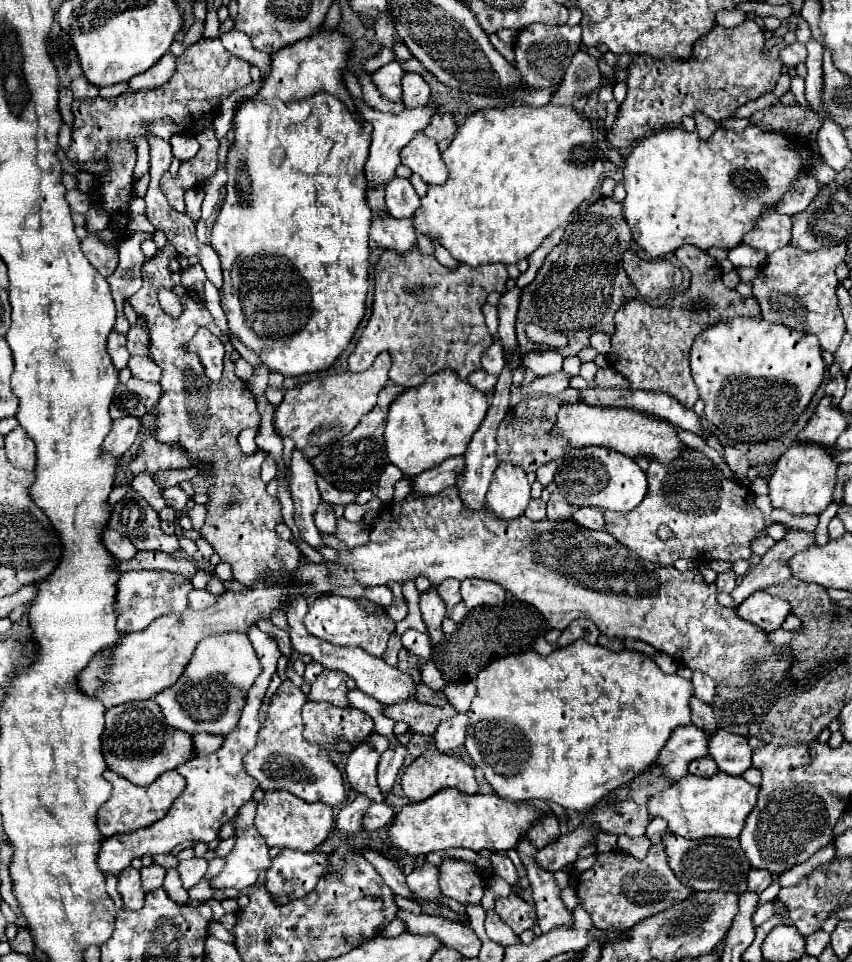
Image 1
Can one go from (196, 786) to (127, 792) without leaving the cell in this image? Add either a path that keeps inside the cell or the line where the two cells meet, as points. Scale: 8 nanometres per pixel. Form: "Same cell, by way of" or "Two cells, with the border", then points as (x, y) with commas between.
Two cells, with the border (135, 831), (150, 827), (153, 823), (160, 821), (169, 813), (178, 796), (181, 796), (181, 793), (183, 793), (187, 786), (187, 782), (176, 770)

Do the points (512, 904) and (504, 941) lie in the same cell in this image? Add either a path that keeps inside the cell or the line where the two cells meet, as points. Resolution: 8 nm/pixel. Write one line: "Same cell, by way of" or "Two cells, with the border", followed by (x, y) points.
Two cells, with the border (495, 910), (496, 914), (515, 932), (515, 935), (519, 936)

